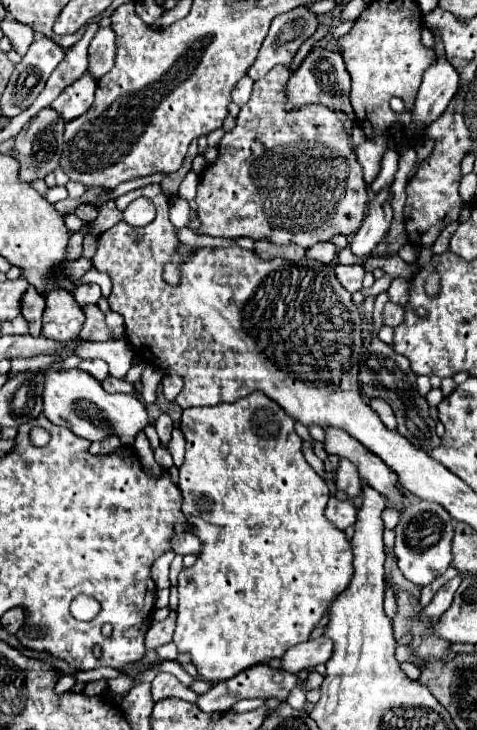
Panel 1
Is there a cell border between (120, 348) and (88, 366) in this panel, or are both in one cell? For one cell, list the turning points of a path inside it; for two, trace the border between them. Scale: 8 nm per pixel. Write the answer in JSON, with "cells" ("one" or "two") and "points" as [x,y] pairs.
{"cells":"two","points":[[83,360],[102,359],[102,361],[106,361],[106,363],[109,365],[110,376]]}

